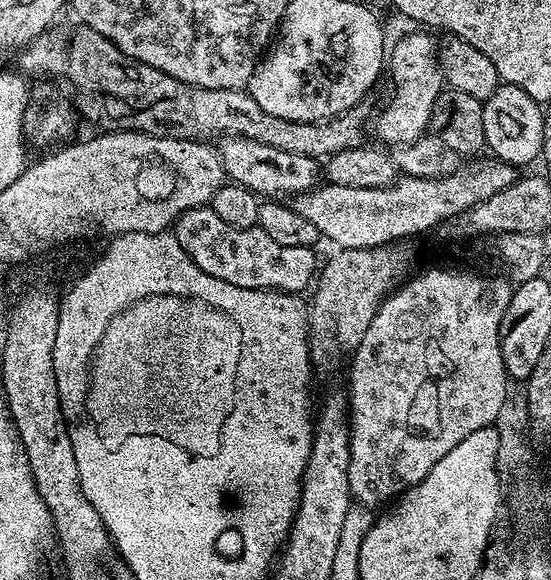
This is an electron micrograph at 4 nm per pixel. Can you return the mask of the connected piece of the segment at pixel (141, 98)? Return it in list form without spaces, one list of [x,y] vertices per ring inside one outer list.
[[[86,27],[78,28],[68,37],[48,31],[42,37],[35,38],[19,50],[17,69],[28,78],[39,77],[42,73],[64,77],[75,92],[74,108],[76,105],[85,120],[104,132],[138,132],[188,139],[209,139],[211,135],[243,137],[280,148],[281,151],[320,160],[364,144],[364,127],[370,124],[375,113],[371,100],[365,99],[326,121],[278,118],[262,110],[248,90],[197,88],[182,83],[155,67],[125,56],[100,32]]]

